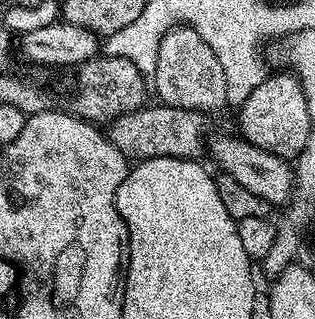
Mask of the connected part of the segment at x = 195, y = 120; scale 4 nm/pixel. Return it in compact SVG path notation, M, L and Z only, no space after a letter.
M162 103L146 104L127 115L119 115L108 122L107 136L113 146L127 159L144 159L146 157L187 157L200 158L207 145L205 139L204 112L187 110L183 107L164 105Z

